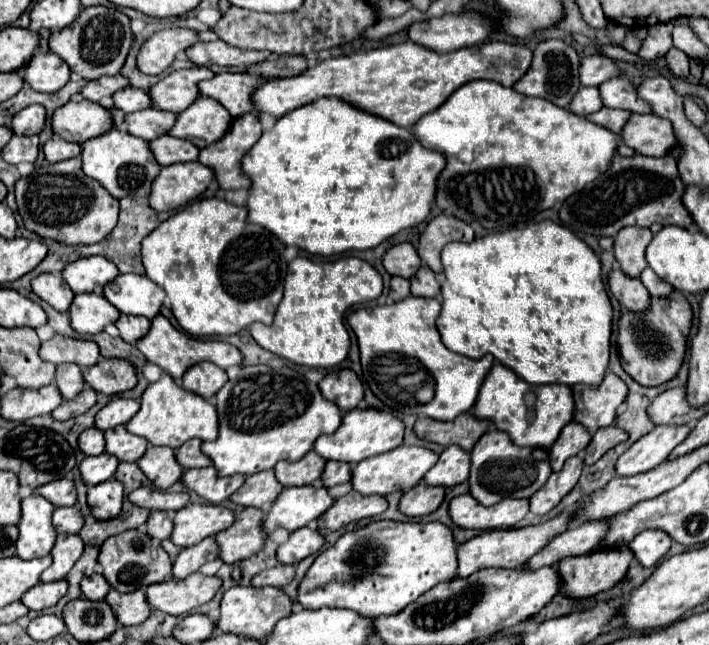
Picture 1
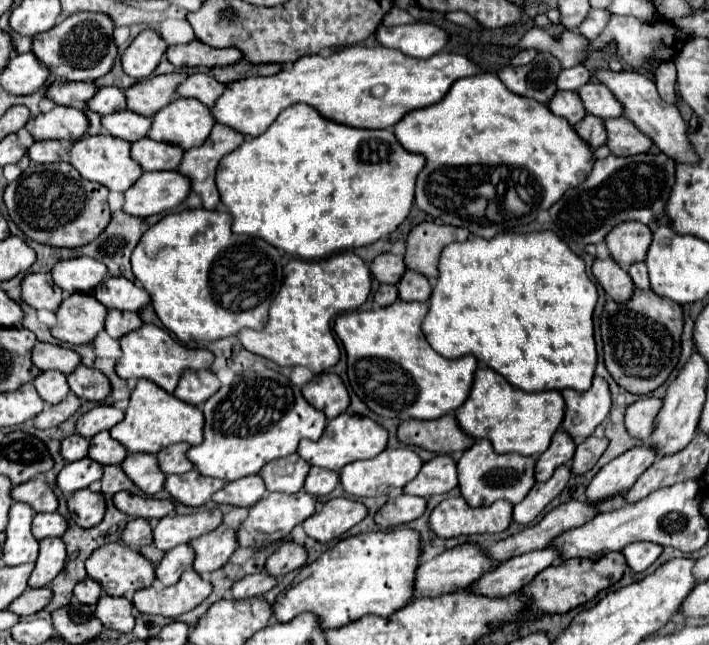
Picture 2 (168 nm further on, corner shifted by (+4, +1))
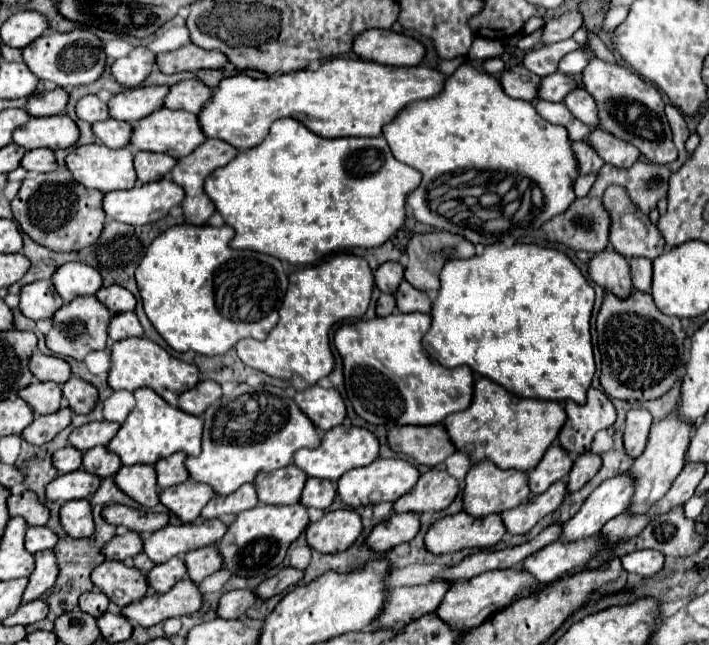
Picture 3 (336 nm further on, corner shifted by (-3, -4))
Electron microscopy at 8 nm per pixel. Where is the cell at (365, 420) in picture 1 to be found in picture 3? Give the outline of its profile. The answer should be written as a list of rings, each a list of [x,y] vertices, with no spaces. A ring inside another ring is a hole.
[[[341,424],[341,426],[331,428],[329,432],[325,432],[323,438],[321,438],[321,444],[317,448],[301,448],[301,450],[297,450],[293,454],[293,464],[297,468],[301,468],[311,478],[325,478],[325,480],[335,482],[345,472],[371,464],[377,456],[379,456],[379,442],[373,436],[373,432],[369,432],[365,428],[357,428],[357,426],[351,426],[347,430],[347,426]]]

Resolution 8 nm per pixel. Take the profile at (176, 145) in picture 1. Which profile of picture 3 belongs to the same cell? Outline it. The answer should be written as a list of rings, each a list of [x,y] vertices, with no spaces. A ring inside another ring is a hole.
[[[135,152],[135,160],[133,160],[137,180],[143,184],[167,178],[175,162],[177,162],[175,158],[167,154],[155,154],[155,152]]]

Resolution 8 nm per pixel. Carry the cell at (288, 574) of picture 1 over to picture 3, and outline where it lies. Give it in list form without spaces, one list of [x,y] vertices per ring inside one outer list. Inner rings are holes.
[[[231,590],[231,592],[225,592],[221,598],[219,598],[219,606],[217,606],[217,616],[219,618],[225,618],[225,620],[235,620],[235,618],[241,618],[247,608],[251,604],[255,604],[257,596],[249,590]]]

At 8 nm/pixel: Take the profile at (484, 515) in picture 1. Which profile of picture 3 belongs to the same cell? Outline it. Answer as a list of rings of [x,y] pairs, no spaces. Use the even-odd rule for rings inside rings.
[[[467,512],[445,516],[437,520],[425,534],[425,548],[431,554],[459,552],[465,548],[495,546],[505,534],[499,514],[473,518]]]

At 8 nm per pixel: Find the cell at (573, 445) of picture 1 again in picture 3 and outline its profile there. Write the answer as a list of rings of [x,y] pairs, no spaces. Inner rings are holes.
[[[557,442],[551,444],[551,448],[545,452],[543,460],[533,468],[533,472],[527,472],[531,494],[541,494],[553,482],[565,480],[571,470],[571,464],[573,460],[569,458],[569,454],[565,454],[565,450]]]

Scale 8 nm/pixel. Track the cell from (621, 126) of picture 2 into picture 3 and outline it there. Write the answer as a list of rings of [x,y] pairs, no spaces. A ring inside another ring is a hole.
[[[593,130],[585,142],[591,144],[591,148],[603,158],[603,162],[617,168],[629,168],[639,158],[637,148],[633,148],[633,144],[623,142],[603,130]]]

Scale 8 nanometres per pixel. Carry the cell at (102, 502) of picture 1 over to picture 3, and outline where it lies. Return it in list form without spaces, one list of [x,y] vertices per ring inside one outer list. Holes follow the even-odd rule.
[[[87,500],[65,502],[59,510],[59,522],[71,538],[89,538],[95,532],[91,504]]]

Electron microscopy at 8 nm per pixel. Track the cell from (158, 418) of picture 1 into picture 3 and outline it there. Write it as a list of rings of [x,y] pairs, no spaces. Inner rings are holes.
[[[139,388],[133,392],[135,408],[129,412],[127,420],[121,424],[119,432],[107,444],[107,450],[121,458],[121,464],[155,464],[161,458],[167,458],[175,452],[185,452],[189,456],[201,454],[201,418],[189,416],[179,408],[169,406],[161,396],[157,396],[151,388]]]

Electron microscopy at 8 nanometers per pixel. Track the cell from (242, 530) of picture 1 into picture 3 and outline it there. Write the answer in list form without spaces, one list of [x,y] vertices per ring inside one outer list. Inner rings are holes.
[[[205,546],[205,548],[191,550],[183,556],[183,562],[187,566],[187,576],[195,584],[201,584],[203,578],[211,576],[213,572],[221,570],[221,566],[223,566],[223,560],[217,552],[217,546]]]

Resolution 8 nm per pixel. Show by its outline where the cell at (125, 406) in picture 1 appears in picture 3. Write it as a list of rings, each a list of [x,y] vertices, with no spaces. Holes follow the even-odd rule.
[[[107,420],[89,422],[89,424],[75,428],[69,434],[69,444],[77,448],[79,452],[87,452],[93,446],[107,446],[111,436],[117,434],[117,430],[119,430],[117,422],[107,422]]]

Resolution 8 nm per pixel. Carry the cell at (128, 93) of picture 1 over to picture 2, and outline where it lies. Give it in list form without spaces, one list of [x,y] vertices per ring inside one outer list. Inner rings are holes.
[[[102,87],[98,89],[98,93],[90,99],[88,107],[100,115],[108,115],[108,113],[116,113],[116,111],[124,111],[126,109],[126,95],[122,89],[118,87]]]

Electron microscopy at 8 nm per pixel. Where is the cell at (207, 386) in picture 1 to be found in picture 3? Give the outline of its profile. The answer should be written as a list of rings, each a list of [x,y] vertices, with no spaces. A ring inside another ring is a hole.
[[[203,380],[199,382],[195,388],[183,392],[177,400],[177,408],[193,414],[193,416],[201,416],[205,412],[205,408],[209,404],[213,404],[215,400],[221,398],[221,386],[213,380]]]

